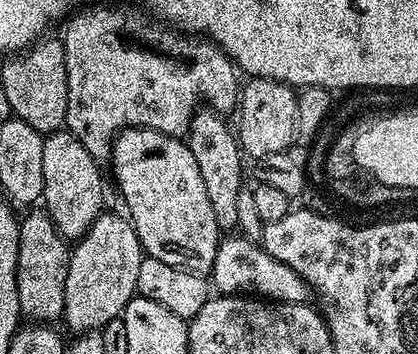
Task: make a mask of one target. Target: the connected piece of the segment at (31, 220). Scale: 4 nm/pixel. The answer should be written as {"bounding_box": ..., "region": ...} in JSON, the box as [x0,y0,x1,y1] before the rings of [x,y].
{"bounding_box":[16,208,71,324],"region":[[[35,208],[24,214],[27,215],[24,218],[22,215],[19,222],[16,270],[20,315],[37,324],[53,324],[62,317],[64,310],[65,281],[71,250],[46,212]]]}

